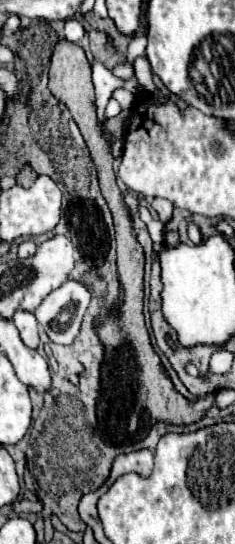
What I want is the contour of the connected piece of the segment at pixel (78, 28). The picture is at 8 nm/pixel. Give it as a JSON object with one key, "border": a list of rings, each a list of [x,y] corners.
{"border":[[[70,17],[70,19],[66,19],[66,27],[64,27],[64,37],[68,39],[68,41],[74,41],[74,43],[78,43],[82,37],[84,37],[84,25],[78,21],[78,19],[74,19],[74,17]]]}

